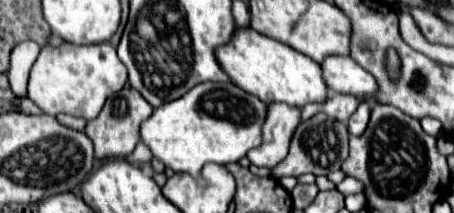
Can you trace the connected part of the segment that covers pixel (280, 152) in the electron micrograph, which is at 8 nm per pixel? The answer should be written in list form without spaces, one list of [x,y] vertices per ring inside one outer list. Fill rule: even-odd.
[[[269,104],[267,118],[261,128],[263,142],[247,154],[251,164],[273,168],[287,156],[291,134],[299,126],[299,114],[299,108],[291,108],[285,104]]]

